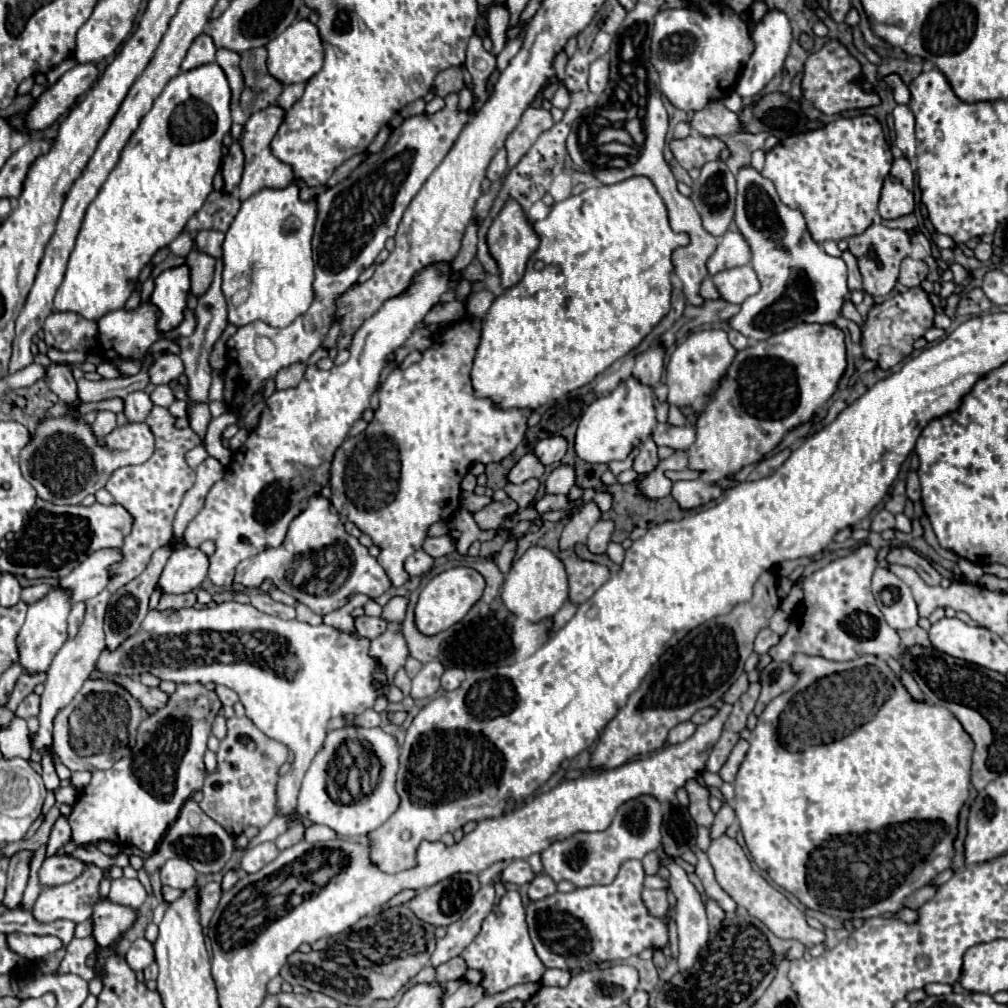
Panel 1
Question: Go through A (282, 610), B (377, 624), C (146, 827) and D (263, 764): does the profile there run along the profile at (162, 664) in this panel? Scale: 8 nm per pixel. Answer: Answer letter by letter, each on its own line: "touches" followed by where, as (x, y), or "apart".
A: touches (270, 613)
B: touches (364, 637)
C: touches (192, 682)
D: touches (269, 736)

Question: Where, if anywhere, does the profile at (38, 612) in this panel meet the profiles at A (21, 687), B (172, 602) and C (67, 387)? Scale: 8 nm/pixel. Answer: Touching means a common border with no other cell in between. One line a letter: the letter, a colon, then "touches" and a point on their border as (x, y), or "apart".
A: touches (33, 674)
B: apart
C: apart

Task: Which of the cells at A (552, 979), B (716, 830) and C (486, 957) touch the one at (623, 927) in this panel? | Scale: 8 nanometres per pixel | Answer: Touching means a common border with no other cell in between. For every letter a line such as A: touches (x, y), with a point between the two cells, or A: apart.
A: touches (561, 969)
B: apart
C: touches (531, 938)

